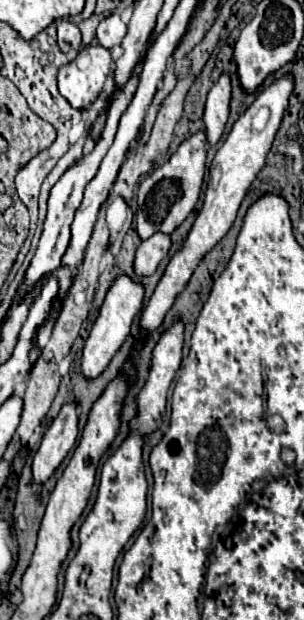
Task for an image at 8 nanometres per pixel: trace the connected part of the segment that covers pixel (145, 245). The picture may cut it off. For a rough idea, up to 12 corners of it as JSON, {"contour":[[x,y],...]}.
{"contour":[[154,233],[140,243],[134,271],[152,275],[168,255],[170,235]]}

